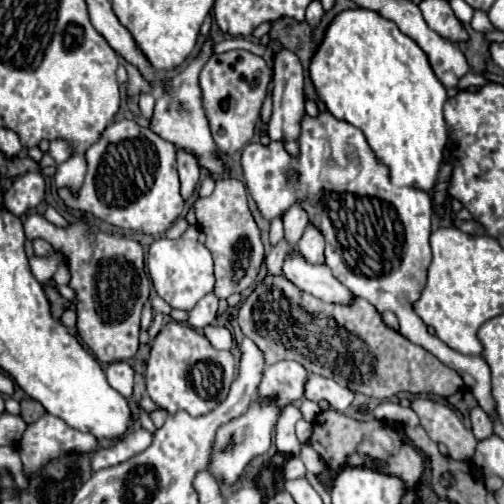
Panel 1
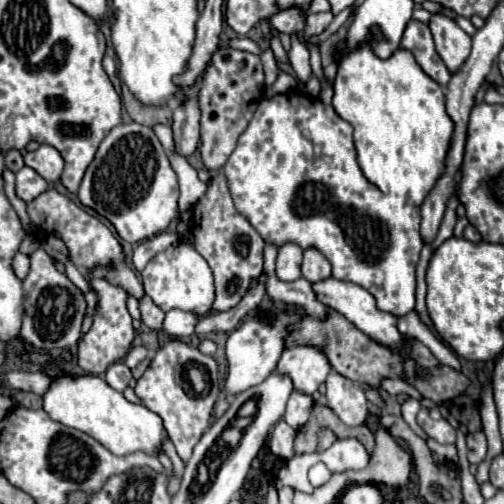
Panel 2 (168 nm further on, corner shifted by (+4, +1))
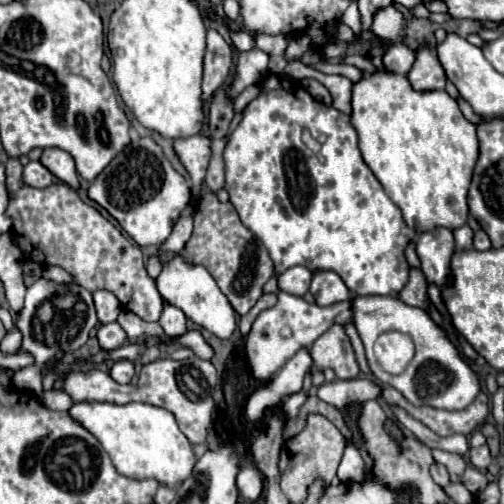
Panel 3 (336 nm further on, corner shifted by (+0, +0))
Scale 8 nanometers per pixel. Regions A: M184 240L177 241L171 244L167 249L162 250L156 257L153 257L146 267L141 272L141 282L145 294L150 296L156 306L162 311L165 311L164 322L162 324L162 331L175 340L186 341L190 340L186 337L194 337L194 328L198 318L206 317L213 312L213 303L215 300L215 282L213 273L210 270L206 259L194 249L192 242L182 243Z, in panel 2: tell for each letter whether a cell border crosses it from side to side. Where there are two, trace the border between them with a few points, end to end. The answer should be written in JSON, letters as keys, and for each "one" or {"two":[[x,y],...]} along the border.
{"A":{"two":[[165,312],[170,308],[180,308],[193,312],[199,317]]}}

